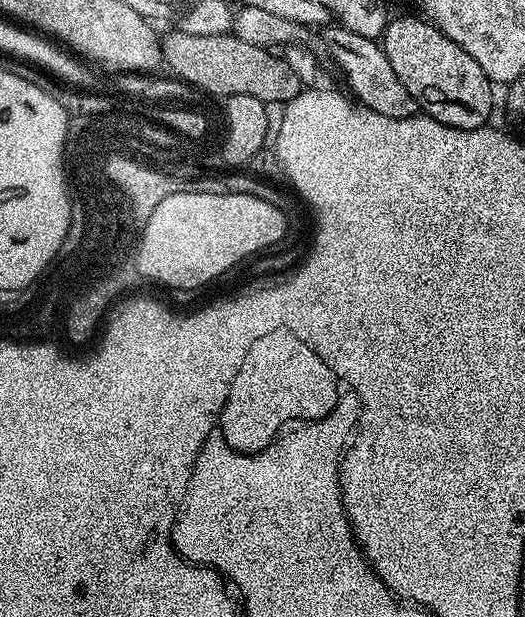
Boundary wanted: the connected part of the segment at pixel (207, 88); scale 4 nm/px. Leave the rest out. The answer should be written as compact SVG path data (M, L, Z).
M174 32L162 38L163 65L171 68L178 80L194 87L200 94L212 93L220 99L233 95L253 95L253 99L261 99L265 103L286 103L301 92L295 72L278 52L253 47L253 43L237 39L234 32L221 35Z

